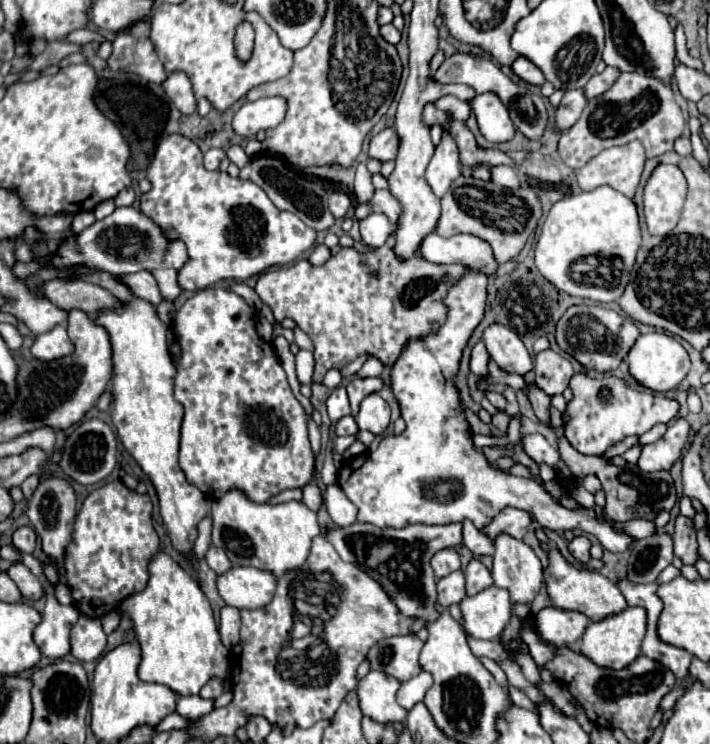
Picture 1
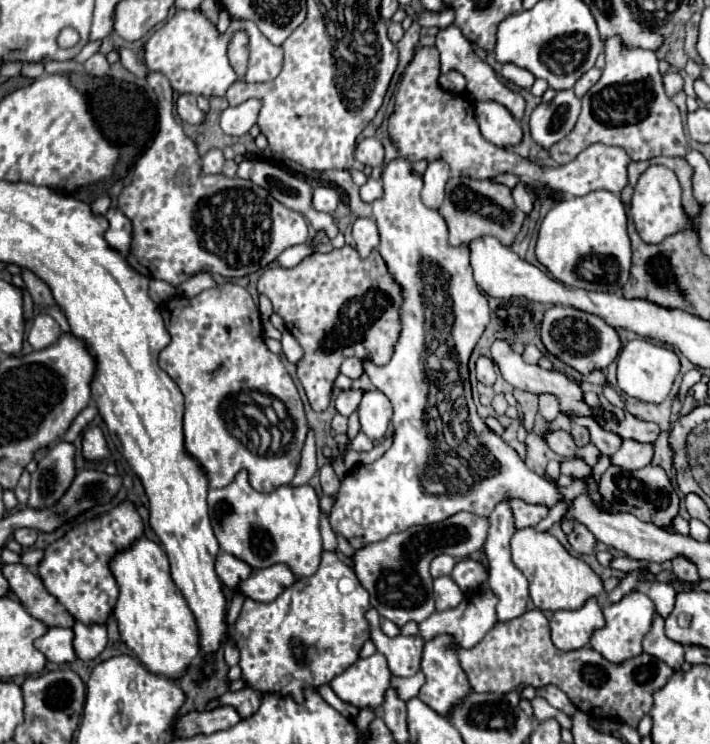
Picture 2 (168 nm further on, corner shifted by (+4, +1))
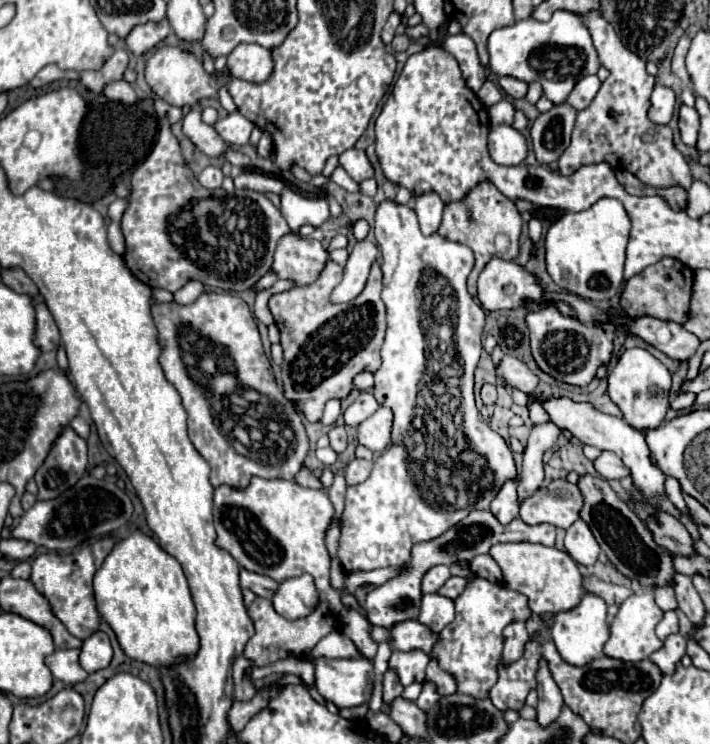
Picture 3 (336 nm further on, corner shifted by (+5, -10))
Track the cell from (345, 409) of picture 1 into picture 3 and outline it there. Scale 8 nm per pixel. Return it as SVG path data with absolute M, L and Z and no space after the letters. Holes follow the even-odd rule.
M360 392L360 396L344 410L346 426L358 426L362 420L372 416L378 410L378 402L370 392Z

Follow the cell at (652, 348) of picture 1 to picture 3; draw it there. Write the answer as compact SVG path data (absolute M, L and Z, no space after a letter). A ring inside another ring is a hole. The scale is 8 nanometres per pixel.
M630 348L622 352L616 368L612 370L612 374L608 374L608 394L612 402L618 404L618 408L624 414L624 420L630 426L638 430L642 428L654 430L664 422L664 416L670 408L668 404L670 382L672 382L672 374L658 358L654 358L644 348Z

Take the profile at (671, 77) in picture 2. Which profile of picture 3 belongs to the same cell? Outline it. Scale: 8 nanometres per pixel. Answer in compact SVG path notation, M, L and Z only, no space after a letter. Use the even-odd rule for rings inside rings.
M656 84L650 102L652 102L652 106L650 106L650 120L656 122L656 124L668 124L672 120L674 106L676 106L674 90Z

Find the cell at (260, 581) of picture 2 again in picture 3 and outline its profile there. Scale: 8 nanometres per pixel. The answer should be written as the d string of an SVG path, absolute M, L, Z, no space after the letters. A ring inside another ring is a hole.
M302 574L280 582L272 596L272 604L274 604L274 610L284 618L296 620L310 614L318 598L320 598L320 592L314 588L312 576Z

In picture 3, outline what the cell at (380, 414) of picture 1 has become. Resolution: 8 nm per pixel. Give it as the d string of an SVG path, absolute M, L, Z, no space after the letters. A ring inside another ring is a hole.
M380 406L374 416L366 418L358 426L358 442L372 452L382 452L390 444L390 426L392 410L388 406Z

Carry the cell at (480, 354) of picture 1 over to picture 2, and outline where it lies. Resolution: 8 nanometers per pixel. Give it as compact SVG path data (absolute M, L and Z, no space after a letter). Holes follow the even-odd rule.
M487 357L477 359L477 379L487 387L491 387L495 383L497 373L495 373L495 363L491 359L487 359Z

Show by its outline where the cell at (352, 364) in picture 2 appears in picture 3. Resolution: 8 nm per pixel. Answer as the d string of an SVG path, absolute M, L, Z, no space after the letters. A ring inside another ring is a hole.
M358 374L354 376L354 390L370 390L374 386L374 376L372 374Z

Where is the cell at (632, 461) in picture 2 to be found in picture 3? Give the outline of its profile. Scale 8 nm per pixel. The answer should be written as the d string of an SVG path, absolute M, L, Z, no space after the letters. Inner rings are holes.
M602 452L600 458L594 460L594 466L596 466L596 472L606 480L626 478L630 474L630 470L622 464L622 460L614 452Z

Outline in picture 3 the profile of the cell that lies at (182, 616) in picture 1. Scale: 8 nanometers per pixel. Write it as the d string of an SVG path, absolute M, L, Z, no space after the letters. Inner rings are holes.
M134 532L120 540L106 556L102 568L94 576L94 594L100 616L110 624L120 648L132 660L154 668L170 668L170 664L178 664L178 660L190 660L190 656L198 652L198 634L194 630L196 610L182 566L142 532Z

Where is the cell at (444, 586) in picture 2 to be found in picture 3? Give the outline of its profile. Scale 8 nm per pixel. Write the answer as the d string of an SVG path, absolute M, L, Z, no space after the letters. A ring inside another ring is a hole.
M424 594L418 622L426 624L434 632L442 632L450 620L454 620L454 602L440 594Z

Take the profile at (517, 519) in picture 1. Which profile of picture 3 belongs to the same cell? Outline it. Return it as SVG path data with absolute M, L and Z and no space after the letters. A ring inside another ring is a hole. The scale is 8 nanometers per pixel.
M554 480L546 488L540 488L534 496L528 496L520 504L520 518L534 526L550 522L558 528L570 528L578 520L582 508L582 494L576 484Z

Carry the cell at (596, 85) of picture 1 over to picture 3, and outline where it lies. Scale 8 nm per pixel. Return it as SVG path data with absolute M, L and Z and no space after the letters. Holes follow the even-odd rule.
M584 76L582 80L578 80L578 84L574 86L574 90L566 102L570 106L574 106L576 110L584 110L592 102L592 98L596 96L598 88L600 88L598 76Z

